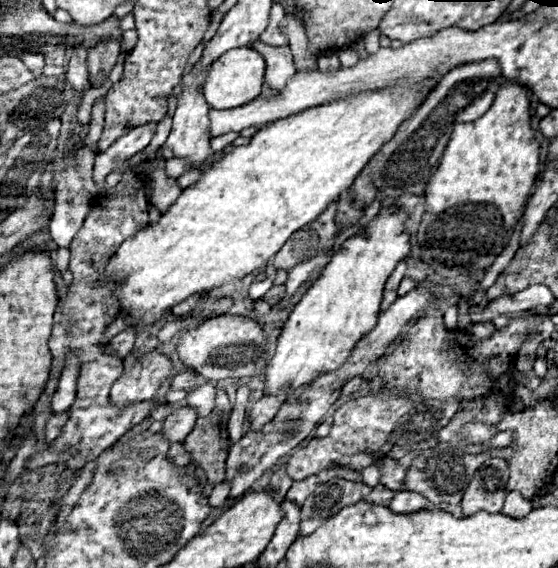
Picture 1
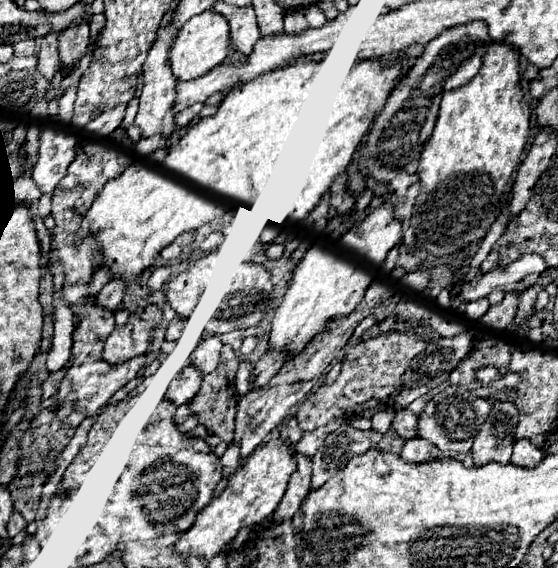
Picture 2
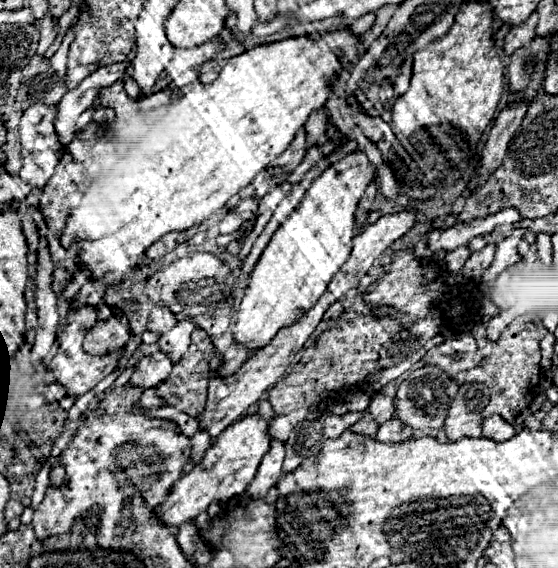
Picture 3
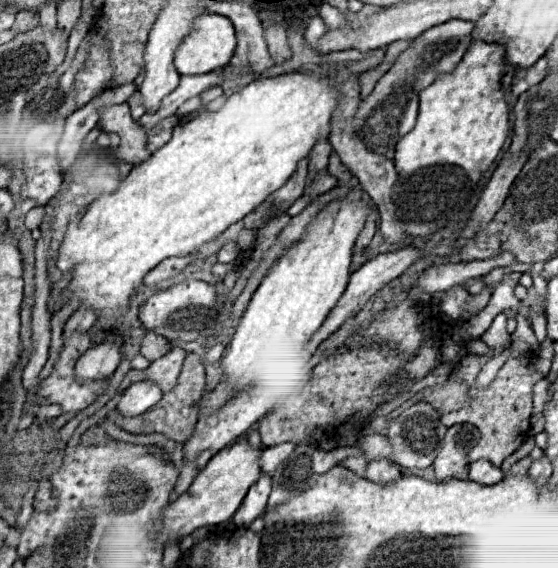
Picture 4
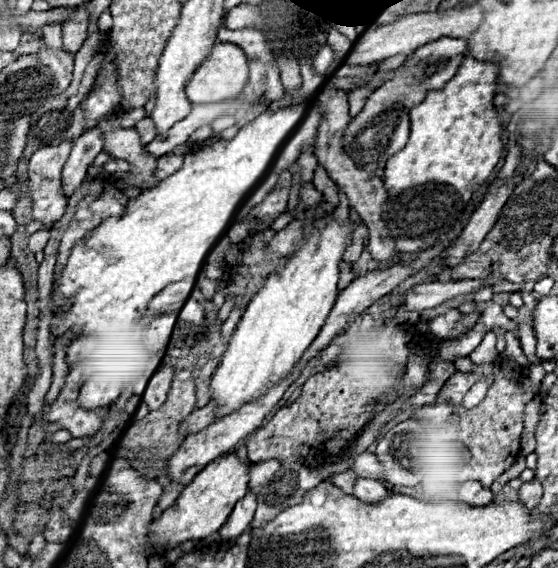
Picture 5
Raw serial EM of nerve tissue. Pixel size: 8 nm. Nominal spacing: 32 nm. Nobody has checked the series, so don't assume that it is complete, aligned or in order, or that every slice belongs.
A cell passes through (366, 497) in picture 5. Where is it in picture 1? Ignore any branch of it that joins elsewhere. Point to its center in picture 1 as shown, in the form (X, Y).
(401, 502)

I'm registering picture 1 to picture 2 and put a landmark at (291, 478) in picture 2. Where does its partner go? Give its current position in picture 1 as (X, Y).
(279, 525)

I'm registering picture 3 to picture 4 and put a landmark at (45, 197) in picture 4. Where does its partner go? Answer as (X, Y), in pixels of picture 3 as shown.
(45, 177)

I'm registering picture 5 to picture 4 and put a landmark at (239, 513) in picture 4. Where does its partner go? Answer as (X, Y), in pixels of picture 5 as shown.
(225, 528)

